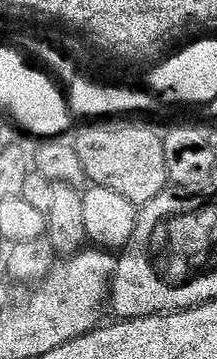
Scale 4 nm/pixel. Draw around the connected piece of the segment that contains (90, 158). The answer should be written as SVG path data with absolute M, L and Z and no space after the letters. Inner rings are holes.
M93 121L88 125L76 128L77 139L72 140L72 145L79 153L79 161L85 170L85 178L94 187L111 189L127 201L144 205L150 203L155 197L165 194L170 186L167 173L167 161L163 161L163 135L159 130L148 127L145 123L129 123L133 121Z

